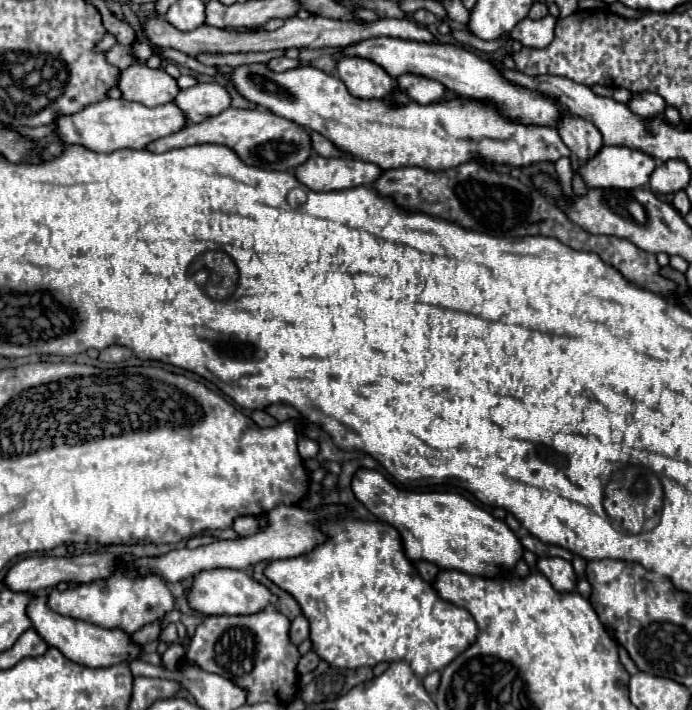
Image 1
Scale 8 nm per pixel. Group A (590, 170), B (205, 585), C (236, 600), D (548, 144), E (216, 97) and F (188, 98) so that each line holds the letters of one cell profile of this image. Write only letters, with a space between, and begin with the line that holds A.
A
B C
D
E F

